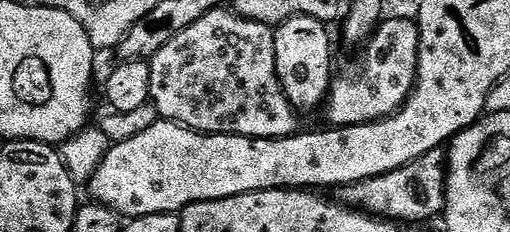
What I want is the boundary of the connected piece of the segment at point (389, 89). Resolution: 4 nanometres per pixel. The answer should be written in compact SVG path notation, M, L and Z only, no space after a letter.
M413 17L390 18L365 43L362 62L351 70L335 73L326 96L324 111L331 127L363 126L389 118L408 100L414 82L418 79L418 24Z

